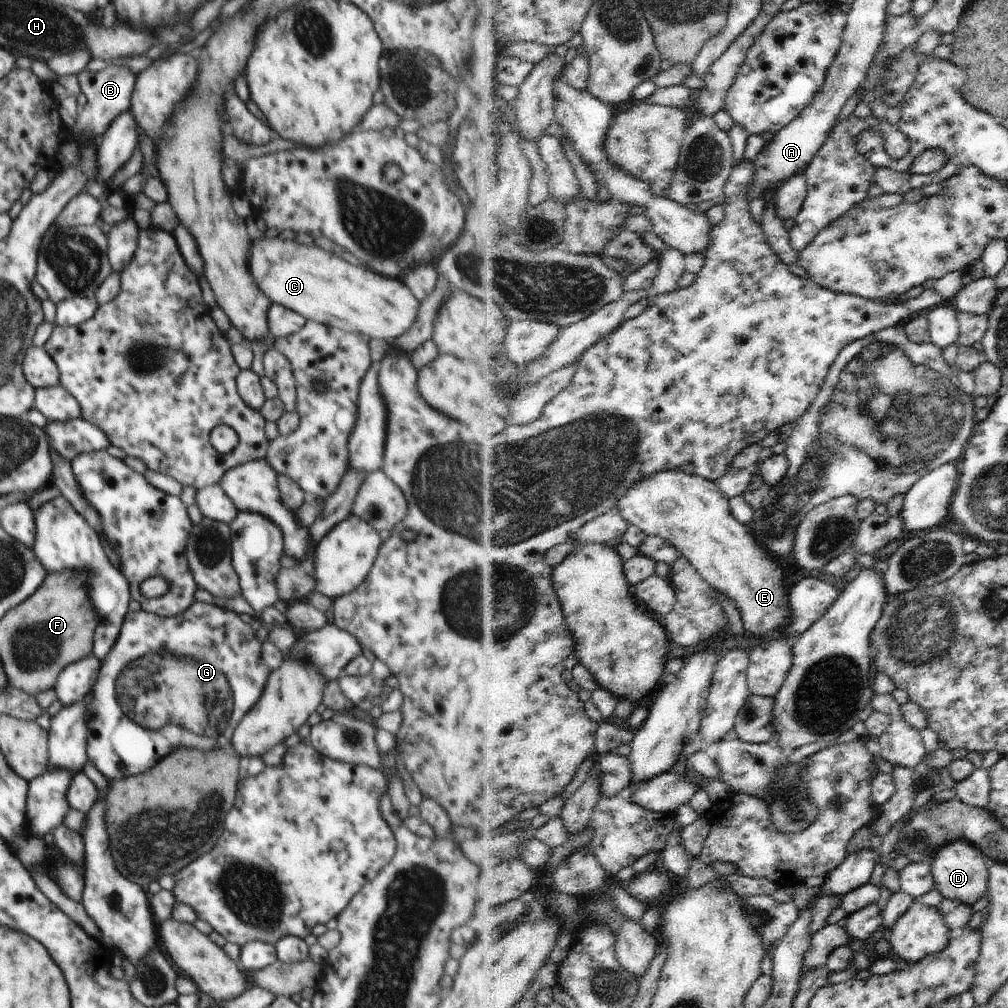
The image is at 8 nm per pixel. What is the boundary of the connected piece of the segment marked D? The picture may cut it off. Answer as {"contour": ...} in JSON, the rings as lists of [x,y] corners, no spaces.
{"contour":[[[961,837],[959,840],[945,844],[935,852],[930,864],[935,890],[938,890],[944,899],[956,900],[961,904],[972,906],[977,900],[986,897],[989,887],[989,868],[992,862],[974,842],[971,843]]]}

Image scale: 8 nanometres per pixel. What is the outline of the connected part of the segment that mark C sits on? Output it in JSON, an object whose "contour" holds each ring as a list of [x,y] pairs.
{"contour":[[[259,238],[249,251],[249,270],[262,293],[306,321],[359,333],[386,342],[405,334],[417,320],[421,302],[401,282],[364,268],[356,261],[342,260],[330,251],[305,246],[294,240]]]}

